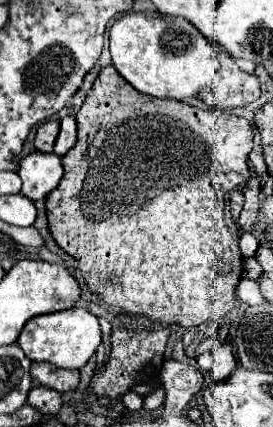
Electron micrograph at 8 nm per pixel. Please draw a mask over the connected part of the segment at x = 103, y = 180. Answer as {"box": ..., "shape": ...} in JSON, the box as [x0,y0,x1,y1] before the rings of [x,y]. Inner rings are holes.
{"box":[47,64,253,404],"shape":[[[113,64],[101,68],[97,80],[93,82],[83,106],[79,108],[79,112],[75,114],[77,118],[77,142],[75,146],[61,158],[63,164],[63,178],[59,182],[59,186],[47,196],[47,220],[49,220],[49,232],[55,238],[57,246],[63,248],[69,256],[73,256],[79,262],[79,272],[87,284],[87,288],[91,290],[91,294],[95,294],[103,304],[115,304],[117,310],[121,310],[115,320],[111,322],[111,352],[109,358],[95,368],[93,378],[89,382],[89,388],[83,392],[75,392],[71,394],[71,402],[73,404],[81,404],[85,402],[89,396],[105,396],[105,398],[119,398],[123,394],[127,394],[133,386],[137,384],[149,384],[155,382],[163,362],[165,362],[165,350],[167,350],[167,338],[171,334],[169,324],[179,324],[183,328],[195,328],[199,324],[207,324],[211,320],[221,320],[225,314],[229,314],[235,304],[235,288],[239,284],[239,280],[243,278],[245,272],[245,258],[239,250],[239,238],[233,236],[223,220],[223,208],[225,208],[225,194],[239,186],[245,184],[245,180],[249,178],[249,166],[247,166],[247,156],[253,148],[253,126],[239,116],[221,112],[221,110],[201,110],[195,108],[191,104],[185,102],[177,102],[177,100],[169,100],[169,98],[151,98],[145,96],[137,90],[131,88],[131,84],[119,74],[115,72]],[[127,314],[135,314],[139,316],[139,320],[145,324],[143,330],[135,330],[133,326],[127,326]]]}

